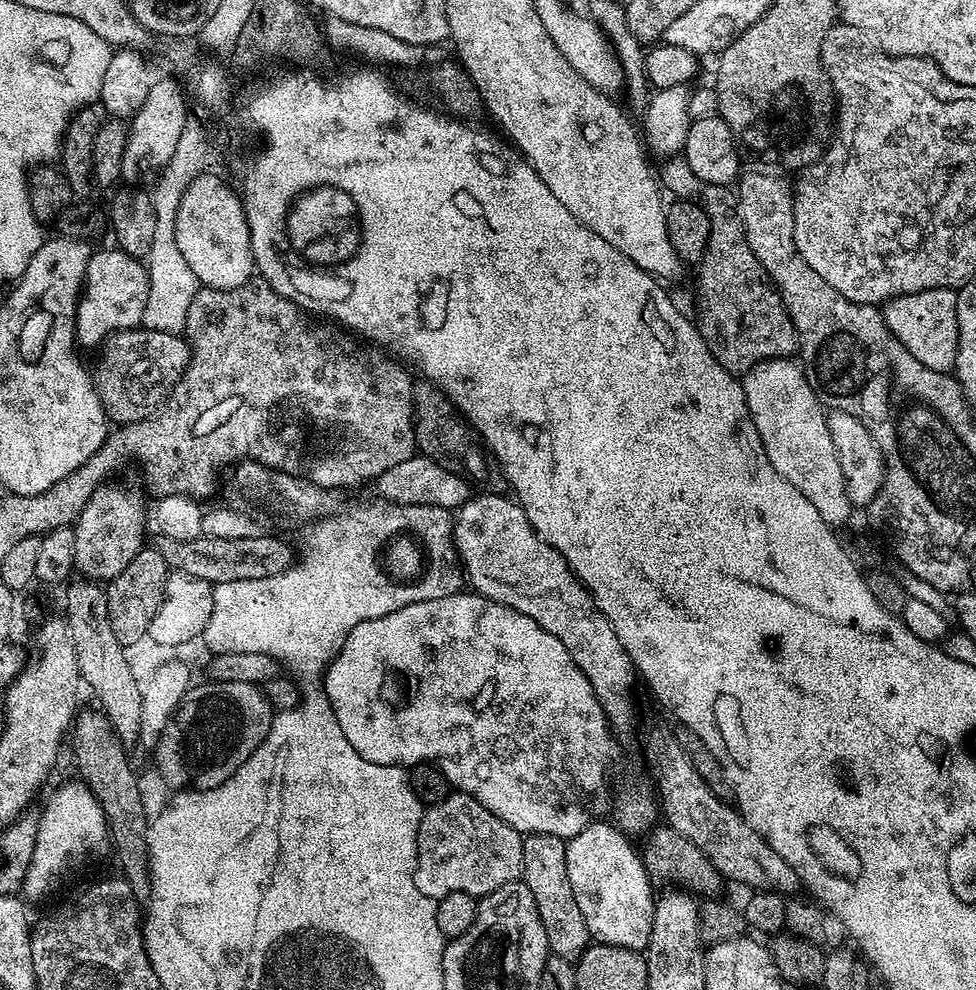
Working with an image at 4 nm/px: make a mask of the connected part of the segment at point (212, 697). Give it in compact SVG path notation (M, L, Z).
M203 682L197 686L189 687L188 695L184 697L184 701L176 708L176 712L172 715L172 720L164 728L164 735L158 741L158 749L160 753L156 756L156 768L160 771L160 776L168 784L173 784L176 790L195 790L198 788L213 788L214 786L222 786L222 782L226 782L226 778L230 778L236 773L243 764L250 758L250 754L254 754L254 750L266 738L266 734L272 726L274 717L274 709L271 700L268 699L268 693L261 685L251 684L250 682Z

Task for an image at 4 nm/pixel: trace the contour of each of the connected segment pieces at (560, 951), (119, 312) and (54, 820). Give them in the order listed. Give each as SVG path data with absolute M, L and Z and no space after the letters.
M528 834L524 836L524 870L522 882L534 894L542 926L546 926L548 950L573 962L579 960L590 943L586 918L578 910L574 890L570 890L570 874L566 874L565 841L554 834Z
M110 246L93 251L76 307L76 343L81 349L103 345L114 332L127 332L143 321L148 301L148 269L137 257Z
M83 782L64 784L48 800L44 812L39 813L38 838L34 842L34 858L26 870L22 896L25 901L44 900L64 884L64 879L95 852L109 847L108 823L102 806L92 789Z

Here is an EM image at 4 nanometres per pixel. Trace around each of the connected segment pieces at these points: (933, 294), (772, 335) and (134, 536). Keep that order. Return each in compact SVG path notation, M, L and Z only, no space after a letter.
M927 288L921 292L905 292L883 305L884 324L892 335L914 354L922 366L935 372L951 373L956 367L958 350L958 314L956 292L950 288Z
M668 158L658 168L658 179L678 200L694 200L710 218L710 236L704 259L698 265L700 277L696 292L700 301L696 312L700 315L700 332L712 351L711 359L733 374L743 374L764 360L779 360L781 352L792 348L792 327L784 316L779 301L764 284L765 271L750 250L744 237L734 196L723 184L702 182L683 158Z
M105 482L86 502L75 522L74 558L75 567L84 571L85 577L96 582L107 582L114 579L136 555L146 547L144 540L144 523L149 523L150 512L144 509L144 496L128 484Z

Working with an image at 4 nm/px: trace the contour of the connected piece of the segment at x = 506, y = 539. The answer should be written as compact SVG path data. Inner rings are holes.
M504 494L479 495L473 495L459 508L452 525L452 539L456 541L456 553L460 555L467 583L480 595L502 606L510 606L518 610L518 614L526 614L526 618L534 618L534 622L538 622L542 630L554 634L554 638L558 638L558 642L566 646L582 674L586 674L613 729L630 727L632 719L636 716L635 710L632 709L631 692L634 669L632 660L624 653L624 648L618 642L610 622L600 613L595 600L580 583L579 578L572 573L568 563L533 530L515 499Z

